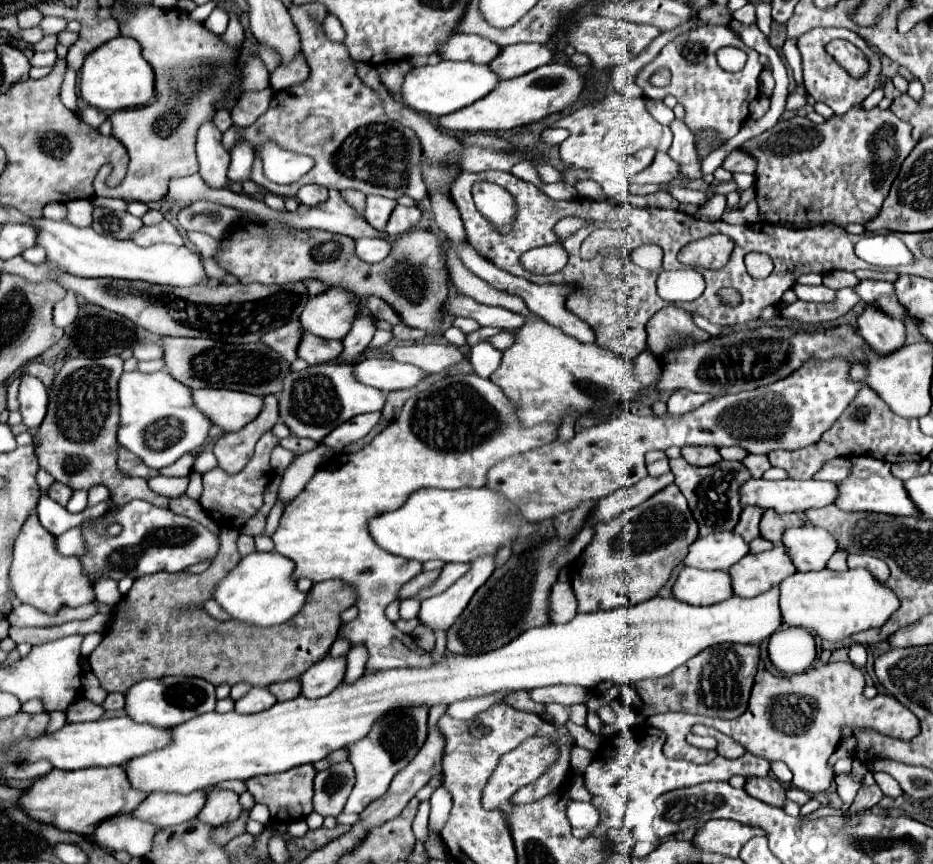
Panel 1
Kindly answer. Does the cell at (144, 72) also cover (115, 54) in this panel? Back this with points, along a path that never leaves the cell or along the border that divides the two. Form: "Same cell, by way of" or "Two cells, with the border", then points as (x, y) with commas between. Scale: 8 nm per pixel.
Same cell, by way of (130, 63)

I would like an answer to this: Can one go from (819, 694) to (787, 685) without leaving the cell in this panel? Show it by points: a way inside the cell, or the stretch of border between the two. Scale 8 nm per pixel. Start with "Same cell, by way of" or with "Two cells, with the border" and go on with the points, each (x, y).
Same cell, by way of (802, 689)

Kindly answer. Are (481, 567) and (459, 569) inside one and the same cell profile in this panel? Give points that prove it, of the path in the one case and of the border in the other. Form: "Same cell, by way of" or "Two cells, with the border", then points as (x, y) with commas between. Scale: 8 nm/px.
Two cells, with the border (421, 601), (444, 592), (456, 580), (465, 576), (471, 570), (469, 563)

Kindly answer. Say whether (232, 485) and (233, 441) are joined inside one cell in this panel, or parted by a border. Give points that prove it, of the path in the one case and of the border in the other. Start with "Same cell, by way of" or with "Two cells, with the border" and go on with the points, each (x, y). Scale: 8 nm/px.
Two cells, with the border (217, 467), (224, 470), (226, 474), (239, 474), (246, 467), (246, 464), (248, 464), (248, 462), (252, 459), (258, 440), (266, 432), (271, 431)

